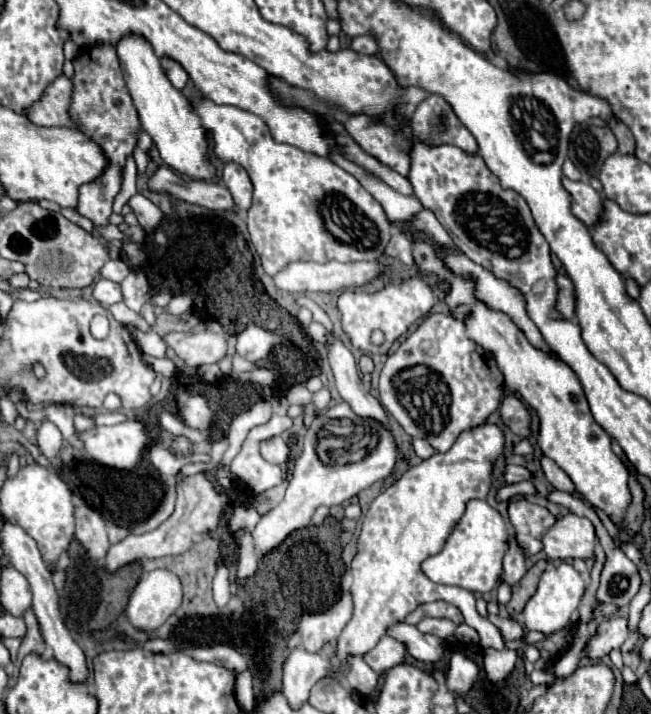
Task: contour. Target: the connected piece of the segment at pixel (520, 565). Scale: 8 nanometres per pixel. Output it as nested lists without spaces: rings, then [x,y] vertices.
[[[511,536],[511,542],[509,542],[509,552],[505,554],[503,558],[503,574],[501,574],[501,580],[507,582],[509,586],[515,586],[523,574],[527,572],[527,564],[525,564],[525,556],[519,548],[519,544],[515,542],[515,538]]]

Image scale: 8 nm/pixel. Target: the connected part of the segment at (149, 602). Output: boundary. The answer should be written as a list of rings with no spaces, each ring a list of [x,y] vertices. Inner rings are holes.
[[[157,568],[151,572],[143,572],[135,590],[127,602],[127,618],[135,628],[143,628],[147,632],[157,630],[183,602],[181,580],[165,570]]]

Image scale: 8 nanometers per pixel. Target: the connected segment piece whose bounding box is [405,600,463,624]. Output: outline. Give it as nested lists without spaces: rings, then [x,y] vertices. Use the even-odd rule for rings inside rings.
[[[429,602],[429,604],[423,604],[423,606],[419,606],[419,608],[415,608],[407,618],[405,618],[405,622],[407,624],[417,624],[421,618],[425,618],[425,616],[433,616],[433,618],[449,618],[449,620],[453,620],[455,624],[461,624],[463,622],[463,616],[459,614],[459,610],[455,608],[455,606],[451,606],[451,604],[447,604],[447,602]]]

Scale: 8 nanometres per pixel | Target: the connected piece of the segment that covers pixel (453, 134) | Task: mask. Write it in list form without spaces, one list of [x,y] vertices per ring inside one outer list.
[[[431,94],[417,106],[411,124],[415,136],[429,146],[451,144],[459,146],[467,154],[477,152],[477,142],[471,132],[459,122],[449,102],[437,94]]]

